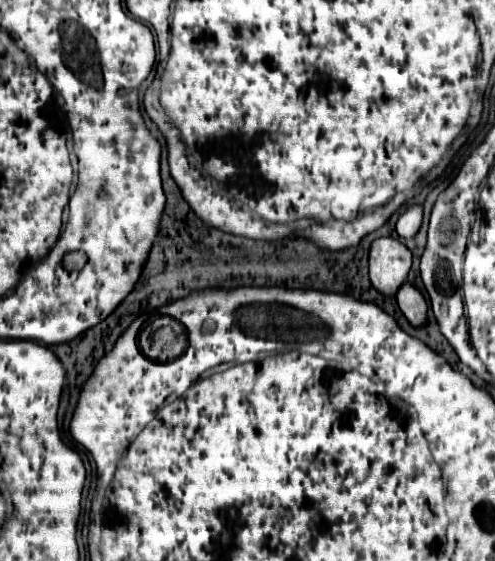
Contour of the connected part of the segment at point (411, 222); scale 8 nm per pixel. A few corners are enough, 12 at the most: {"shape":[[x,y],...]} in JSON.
{"shape":[[411,205],[397,221],[401,239],[413,239],[421,227],[423,211]]}

